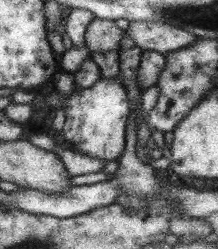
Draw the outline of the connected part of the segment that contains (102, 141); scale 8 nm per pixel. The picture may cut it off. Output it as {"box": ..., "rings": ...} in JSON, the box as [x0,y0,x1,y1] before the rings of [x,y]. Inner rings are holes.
{"box":[46,78,130,163],"rings":[[[101,78],[91,88],[78,89],[64,101],[56,90],[52,90],[46,98],[46,103],[56,109],[65,108],[66,123],[61,138],[72,142],[72,146],[79,153],[106,160],[107,163],[121,158],[125,150],[125,130],[130,115],[130,103],[125,86],[116,78]]]}

